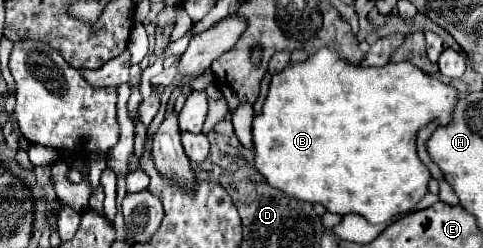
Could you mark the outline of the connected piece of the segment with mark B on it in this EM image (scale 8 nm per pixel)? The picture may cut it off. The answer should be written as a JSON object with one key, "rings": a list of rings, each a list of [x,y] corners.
{"rings":[[[323,47],[319,49],[315,55],[311,55],[309,59],[301,61],[301,63],[287,63],[287,67],[273,75],[271,83],[269,83],[269,93],[267,99],[263,103],[263,109],[259,115],[255,115],[253,119],[253,153],[255,153],[255,169],[267,179],[267,183],[273,189],[283,191],[285,195],[299,199],[299,201],[307,201],[307,203],[321,203],[327,211],[331,213],[339,213],[339,215],[347,215],[347,213],[357,213],[363,215],[369,223],[385,223],[391,217],[397,217],[401,213],[409,213],[425,195],[427,191],[427,181],[429,181],[429,171],[427,167],[419,161],[417,151],[415,151],[415,135],[419,131],[419,127],[423,127],[427,121],[431,121],[433,117],[443,125],[449,121],[451,117],[451,109],[455,107],[457,101],[457,91],[445,83],[441,83],[435,75],[427,75],[421,69],[417,69],[411,63],[387,63],[383,67],[363,67],[363,65],[353,65],[349,61],[345,61],[335,49]]]}

